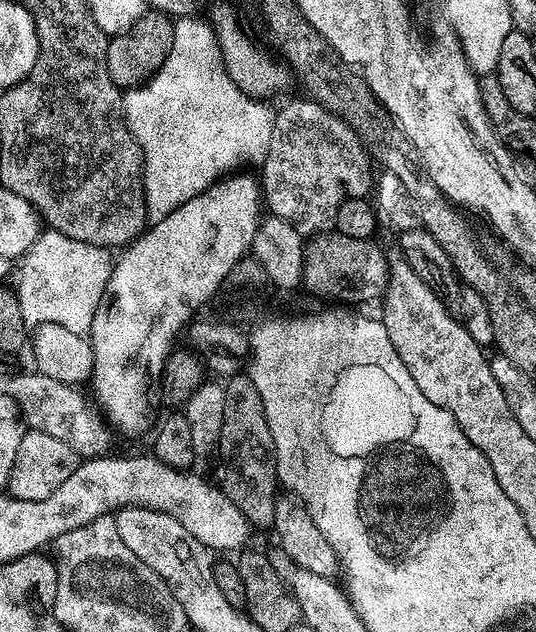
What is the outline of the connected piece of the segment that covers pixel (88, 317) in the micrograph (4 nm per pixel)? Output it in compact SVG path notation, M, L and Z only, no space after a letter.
M49 229L43 230L35 243L20 259L22 268L18 271L16 294L22 310L22 320L27 325L55 322L56 325L63 326L64 329L71 330L74 334L85 336L96 317L96 309L104 297L106 286L110 280L112 259L106 255L109 255L107 248L69 239Z

